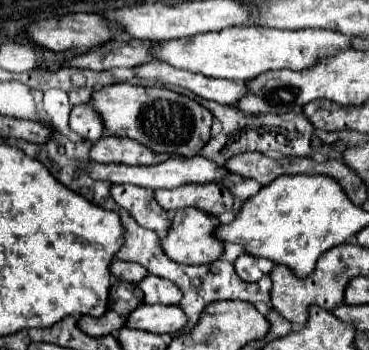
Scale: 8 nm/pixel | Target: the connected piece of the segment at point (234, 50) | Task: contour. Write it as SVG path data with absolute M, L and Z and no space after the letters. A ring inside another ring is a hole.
M231 26L223 28L221 32L203 32L191 38L177 38L177 40L163 40L157 46L151 46L151 54L167 62L173 68L199 72L211 78L227 78L247 82L261 72L267 70L303 70L315 64L317 60L329 56L337 50L347 50L351 46L351 38L343 36L341 32L331 30L273 30L273 28L259 28L259 26Z

